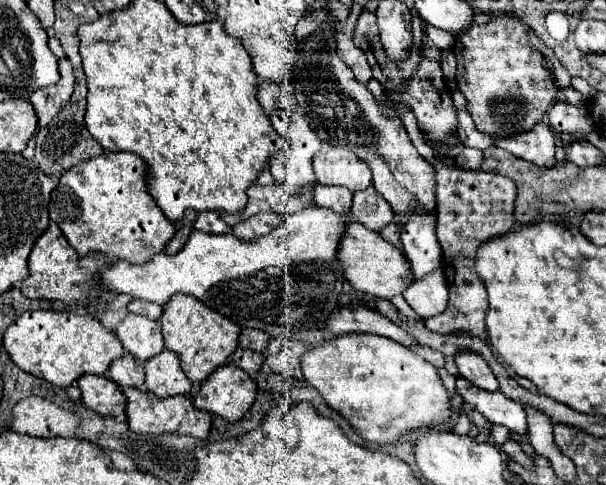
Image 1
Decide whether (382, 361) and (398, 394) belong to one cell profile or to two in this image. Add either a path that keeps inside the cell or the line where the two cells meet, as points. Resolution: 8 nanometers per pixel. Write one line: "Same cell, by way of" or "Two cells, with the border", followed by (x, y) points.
Same cell, by way of (395, 378)

